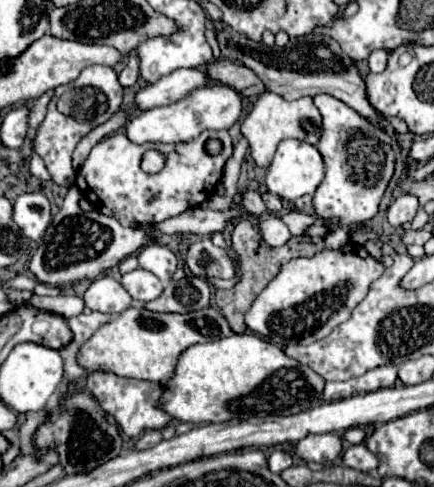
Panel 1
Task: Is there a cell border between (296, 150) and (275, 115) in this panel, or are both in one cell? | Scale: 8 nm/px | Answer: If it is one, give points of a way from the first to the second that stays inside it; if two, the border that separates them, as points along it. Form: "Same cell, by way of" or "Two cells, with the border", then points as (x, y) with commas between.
Two cells, with the border (265, 170), (271, 166), (279, 143), (281, 143), (281, 141), (284, 141), (285, 139), (296, 139), (317, 146)

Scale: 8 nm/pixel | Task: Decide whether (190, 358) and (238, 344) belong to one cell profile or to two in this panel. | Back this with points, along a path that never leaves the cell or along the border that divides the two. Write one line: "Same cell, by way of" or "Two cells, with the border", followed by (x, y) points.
Same cell, by way of (213, 366)

